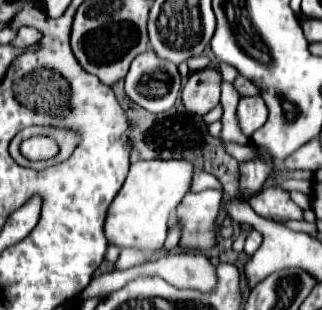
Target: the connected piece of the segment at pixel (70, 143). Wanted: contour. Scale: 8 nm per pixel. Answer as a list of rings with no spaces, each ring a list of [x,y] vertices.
[[[52,126],[52,128],[50,128],[50,136],[58,138],[58,144],[60,144],[60,154],[58,154],[58,156],[54,156],[54,158],[50,158],[50,160],[46,160],[46,164],[50,164],[50,166],[54,166],[54,164],[60,164],[60,162],[68,160],[68,158],[72,156],[72,152],[76,150],[78,142],[80,142],[80,134],[74,134],[72,130],[56,128],[56,126]]]

